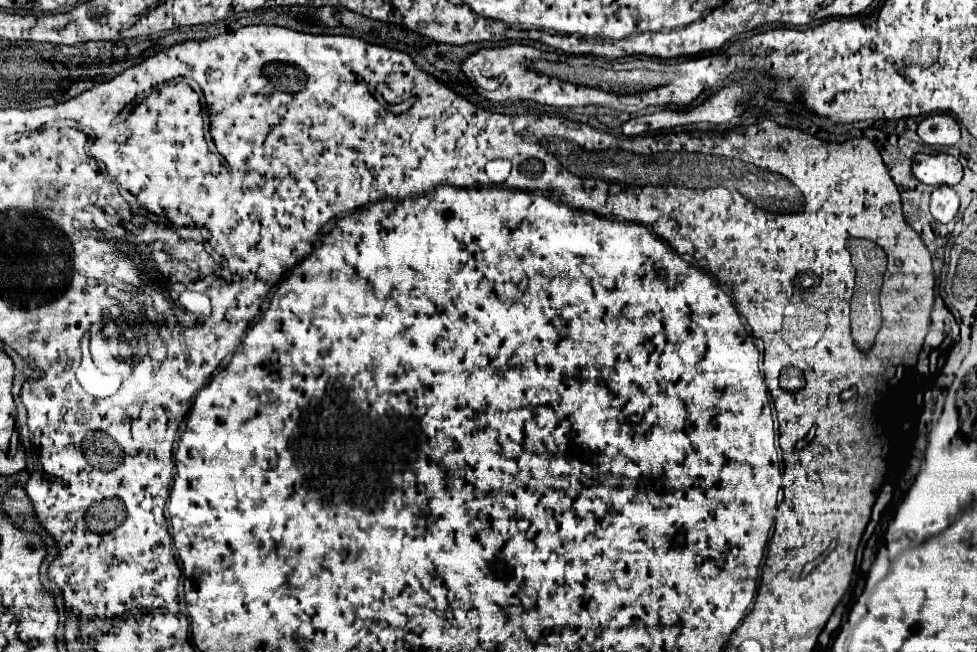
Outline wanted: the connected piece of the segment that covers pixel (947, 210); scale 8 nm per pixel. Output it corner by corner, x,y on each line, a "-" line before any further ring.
950,186
934,188
934,192
930,196
930,214
938,222
946,224
946,222
954,220
956,212
958,212
958,206
960,206
958,196
956,196
956,192

